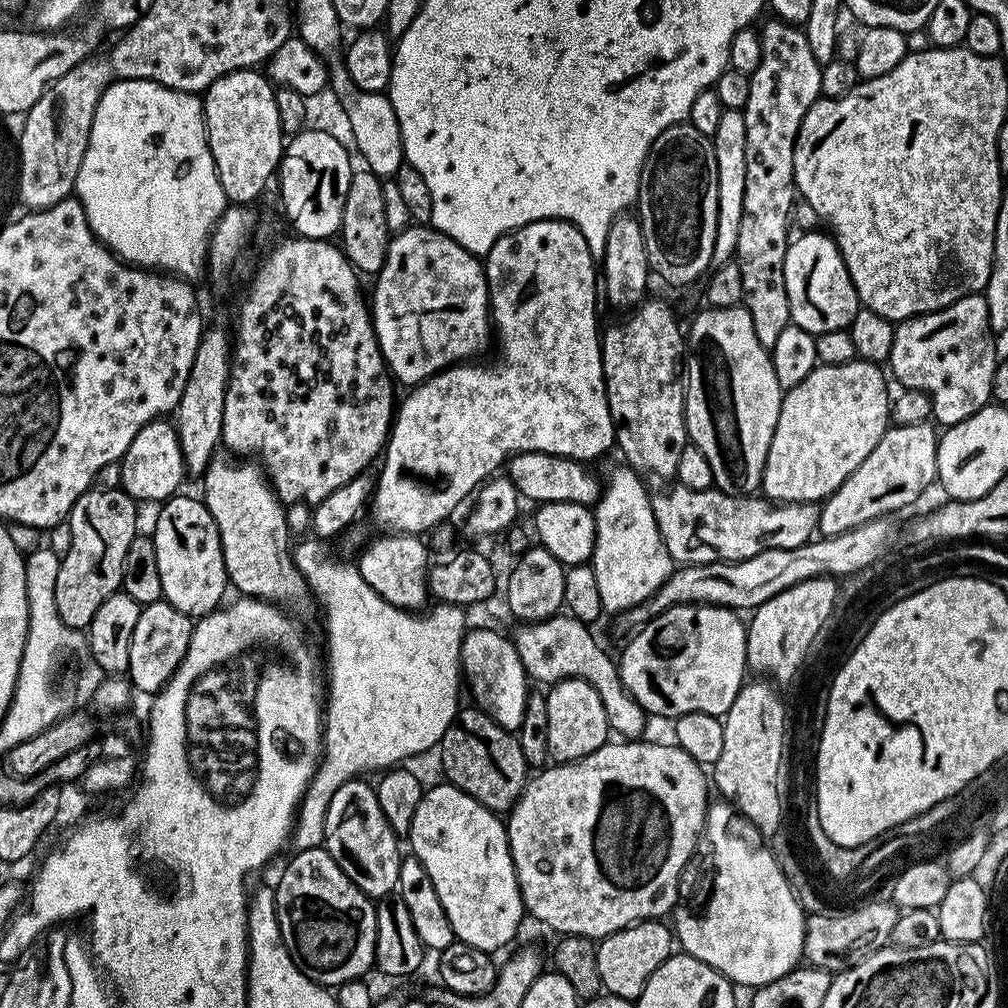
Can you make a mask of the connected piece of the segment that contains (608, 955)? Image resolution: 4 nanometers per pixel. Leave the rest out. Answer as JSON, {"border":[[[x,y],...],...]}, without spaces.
{"border":[[[663,919],[639,920],[629,928],[620,928],[614,934],[603,937],[596,944],[598,974],[603,991],[607,995],[633,1002],[639,998],[650,974],[654,974],[654,970],[658,970],[658,966],[662,966],[662,962],[673,955],[674,932],[664,923]]]}

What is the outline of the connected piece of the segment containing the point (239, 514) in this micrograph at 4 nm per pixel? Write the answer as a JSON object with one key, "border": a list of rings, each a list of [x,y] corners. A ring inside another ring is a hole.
{"border":[[[240,458],[220,459],[212,459],[203,474],[202,499],[218,526],[229,585],[245,597],[266,600],[284,610],[306,611],[314,600],[306,577],[292,560],[285,505],[255,463]]]}

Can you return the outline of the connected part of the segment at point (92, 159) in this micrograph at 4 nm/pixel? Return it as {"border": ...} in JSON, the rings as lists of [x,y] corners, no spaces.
{"border":[[[117,80],[102,94],[98,102],[98,110],[94,114],[94,126],[90,130],[90,142],[86,154],[82,158],[82,166],[78,170],[78,178],[74,189],[75,199],[80,201],[88,224],[101,244],[105,244],[111,252],[116,253],[121,260],[141,268],[159,270],[165,274],[179,276],[189,282],[195,281],[195,276],[205,275],[208,262],[208,242],[212,239],[212,230],[225,208],[230,202],[224,197],[222,182],[216,173],[214,158],[208,149],[208,131],[204,125],[204,102],[199,95],[190,92],[179,92],[156,84],[152,80]]]}

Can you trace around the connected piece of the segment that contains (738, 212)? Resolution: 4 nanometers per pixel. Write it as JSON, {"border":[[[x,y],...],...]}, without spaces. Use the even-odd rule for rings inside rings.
{"border":[[[724,109],[718,130],[710,137],[714,162],[718,162],[718,226],[714,234],[712,264],[729,263],[736,255],[738,230],[742,226],[742,201],[746,195],[746,118],[741,110]]]}

